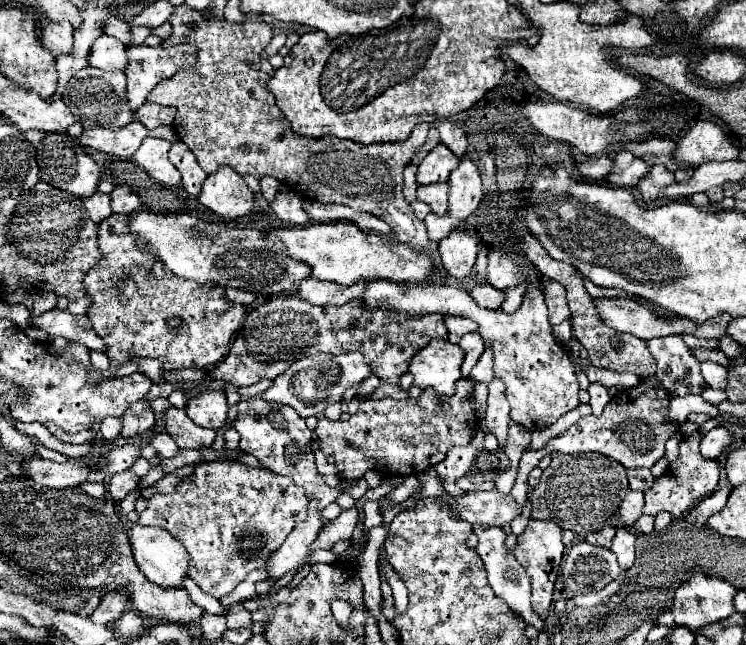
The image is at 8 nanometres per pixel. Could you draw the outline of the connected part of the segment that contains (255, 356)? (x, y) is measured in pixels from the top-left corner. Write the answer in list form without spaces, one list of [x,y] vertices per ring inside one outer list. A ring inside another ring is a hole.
[[[276,297],[260,307],[254,307],[246,315],[230,353],[214,367],[214,371],[208,373],[208,377],[246,387],[260,379],[276,379],[294,359],[314,353],[360,351],[362,355],[368,355],[366,359],[370,359],[374,375],[398,385],[398,377],[408,371],[408,361],[416,355],[416,351],[420,351],[420,343],[428,343],[434,337],[448,339],[442,323],[440,315],[414,317],[362,311],[362,303],[358,303],[358,299],[350,299],[342,307],[314,307],[310,303],[302,303],[298,297]],[[432,327],[440,327],[440,331]]]

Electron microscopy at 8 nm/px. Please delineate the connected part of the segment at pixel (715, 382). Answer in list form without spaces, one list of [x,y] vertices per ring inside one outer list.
[[[712,361],[702,363],[702,377],[710,387],[726,389],[726,375],[728,375],[728,371],[722,365],[712,363]]]

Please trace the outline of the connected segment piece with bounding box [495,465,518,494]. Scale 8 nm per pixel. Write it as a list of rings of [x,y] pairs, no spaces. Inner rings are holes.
[[[510,465],[510,468],[506,473],[501,473],[497,477],[495,480],[495,486],[498,491],[506,494],[510,493],[517,477],[517,470],[518,467],[512,469],[512,465]]]

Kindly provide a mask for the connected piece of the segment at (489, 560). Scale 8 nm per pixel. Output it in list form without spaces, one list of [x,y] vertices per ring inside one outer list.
[[[472,527],[476,537],[478,537],[478,553],[484,561],[484,567],[486,567],[486,573],[488,573],[488,581],[490,581],[490,587],[494,589],[494,593],[512,609],[516,611],[526,623],[534,625],[536,629],[542,629],[544,623],[540,621],[540,617],[534,613],[534,609],[530,607],[530,575],[518,565],[518,559],[514,557],[512,549],[506,547],[506,533],[502,529],[486,529],[486,527]]]

